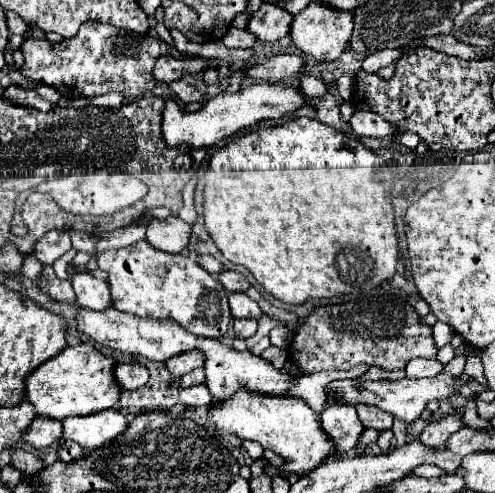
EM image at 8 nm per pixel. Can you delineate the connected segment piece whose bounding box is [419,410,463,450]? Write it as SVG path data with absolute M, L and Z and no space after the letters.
M459 410L451 416L439 416L439 418L433 418L431 422L427 422L425 430L421 432L419 440L427 446L427 448L433 448L433 450L443 450L443 446L447 444L449 436L455 434L459 428L463 426L461 422L461 414Z

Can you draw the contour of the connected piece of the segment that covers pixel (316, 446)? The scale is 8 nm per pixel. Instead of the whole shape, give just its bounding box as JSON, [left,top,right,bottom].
[209,388,335,474]

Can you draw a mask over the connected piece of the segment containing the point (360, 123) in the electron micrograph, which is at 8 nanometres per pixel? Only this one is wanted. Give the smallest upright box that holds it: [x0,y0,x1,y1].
[349,110,399,140]

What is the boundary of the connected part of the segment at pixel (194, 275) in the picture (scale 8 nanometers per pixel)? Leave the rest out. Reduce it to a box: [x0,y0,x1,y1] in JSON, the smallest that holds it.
[97,240,231,338]

